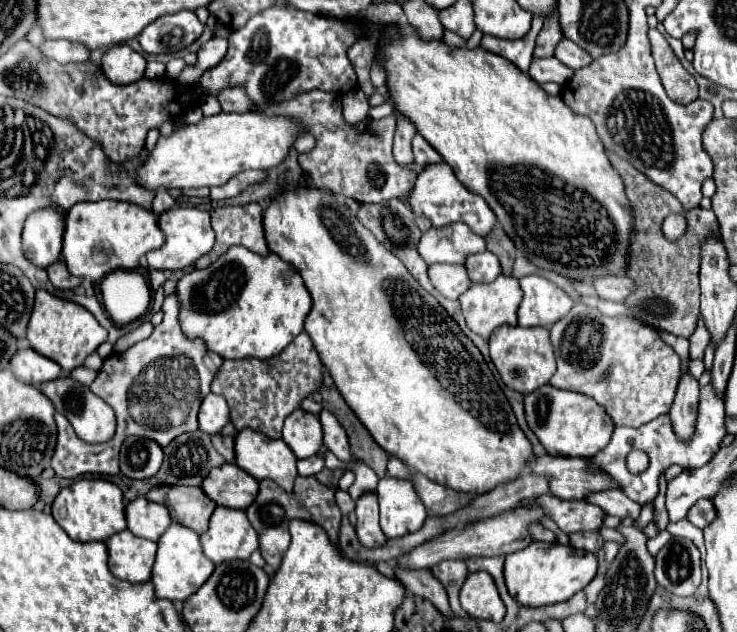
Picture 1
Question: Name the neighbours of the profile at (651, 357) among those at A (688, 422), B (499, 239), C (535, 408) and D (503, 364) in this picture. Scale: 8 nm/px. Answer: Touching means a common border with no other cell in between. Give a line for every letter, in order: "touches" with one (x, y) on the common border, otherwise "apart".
A: touches (674, 393)
B: apart
C: touches (586, 396)
D: touches (554, 355)

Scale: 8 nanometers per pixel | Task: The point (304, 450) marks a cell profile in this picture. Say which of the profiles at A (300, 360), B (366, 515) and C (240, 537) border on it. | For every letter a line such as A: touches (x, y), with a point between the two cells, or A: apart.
A: touches (285, 418)
B: apart
C: apart

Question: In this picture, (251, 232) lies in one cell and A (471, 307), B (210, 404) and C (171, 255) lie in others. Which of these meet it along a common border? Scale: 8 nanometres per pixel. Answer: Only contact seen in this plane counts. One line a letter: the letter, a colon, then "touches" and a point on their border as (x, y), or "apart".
A: apart
B: apart
C: touches (214, 239)

